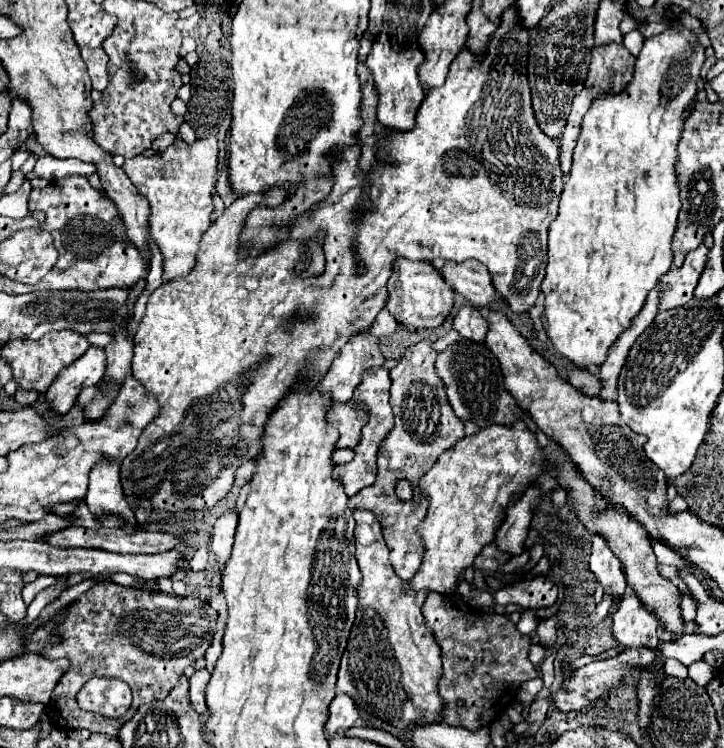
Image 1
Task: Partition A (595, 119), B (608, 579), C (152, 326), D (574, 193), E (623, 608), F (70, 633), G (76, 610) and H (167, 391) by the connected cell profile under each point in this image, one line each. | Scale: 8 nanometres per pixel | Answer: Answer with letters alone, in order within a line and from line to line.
A D
B
C H
E
F G

